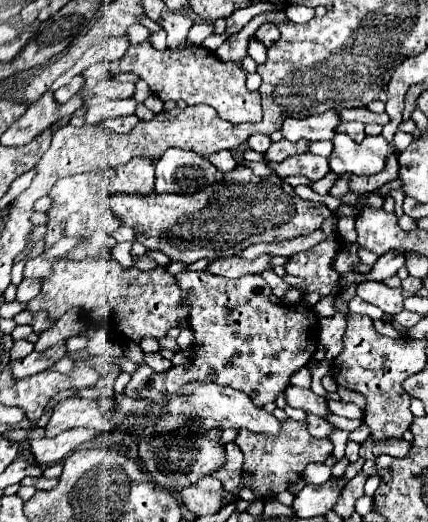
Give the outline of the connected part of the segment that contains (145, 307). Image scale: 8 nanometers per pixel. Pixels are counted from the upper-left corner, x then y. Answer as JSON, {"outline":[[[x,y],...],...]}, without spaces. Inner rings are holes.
{"outline":[[[104,256],[76,262],[70,258],[60,258],[52,264],[52,274],[42,280],[40,294],[26,304],[26,310],[46,310],[50,318],[56,320],[68,308],[78,306],[84,308],[100,326],[108,328],[122,340],[126,340],[126,334],[130,334],[130,338],[138,342],[144,334],[162,338],[170,328],[180,326],[180,318],[186,320],[186,308],[180,306],[182,294],[186,292],[178,288],[174,276],[168,274],[162,266],[142,272],[138,268],[124,270],[116,260]]]}

